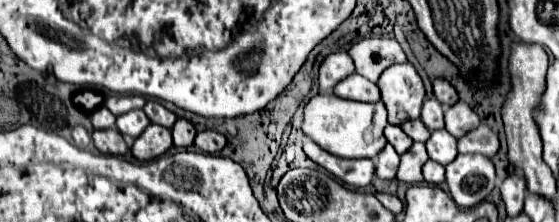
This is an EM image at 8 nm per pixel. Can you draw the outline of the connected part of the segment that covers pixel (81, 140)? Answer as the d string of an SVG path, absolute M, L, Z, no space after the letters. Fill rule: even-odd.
M76 127L74 131L72 131L72 139L74 139L74 143L80 147L80 149L86 149L88 145L90 145L90 135L88 135L88 131L84 129L84 127Z

